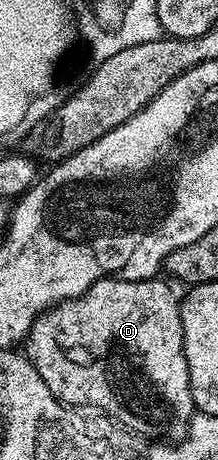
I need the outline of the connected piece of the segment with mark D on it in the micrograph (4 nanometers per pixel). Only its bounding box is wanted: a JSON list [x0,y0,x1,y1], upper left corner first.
[23,277,195,441]

